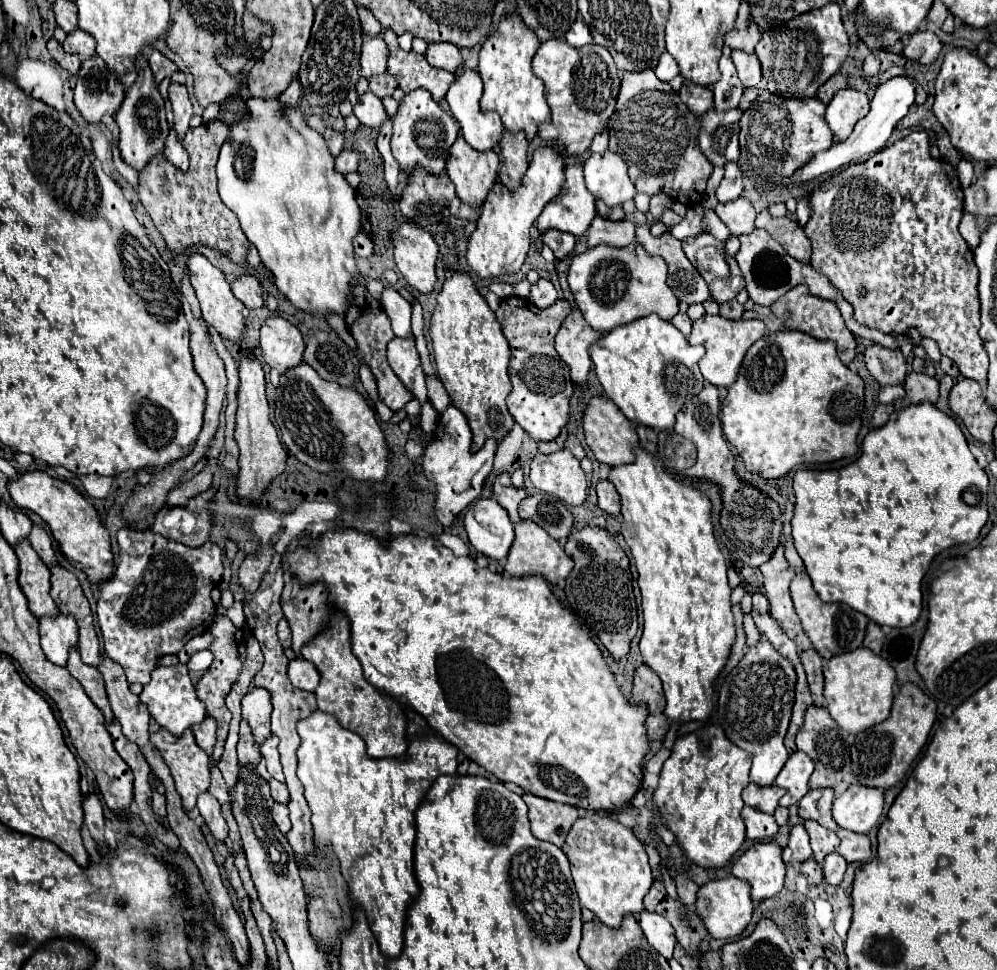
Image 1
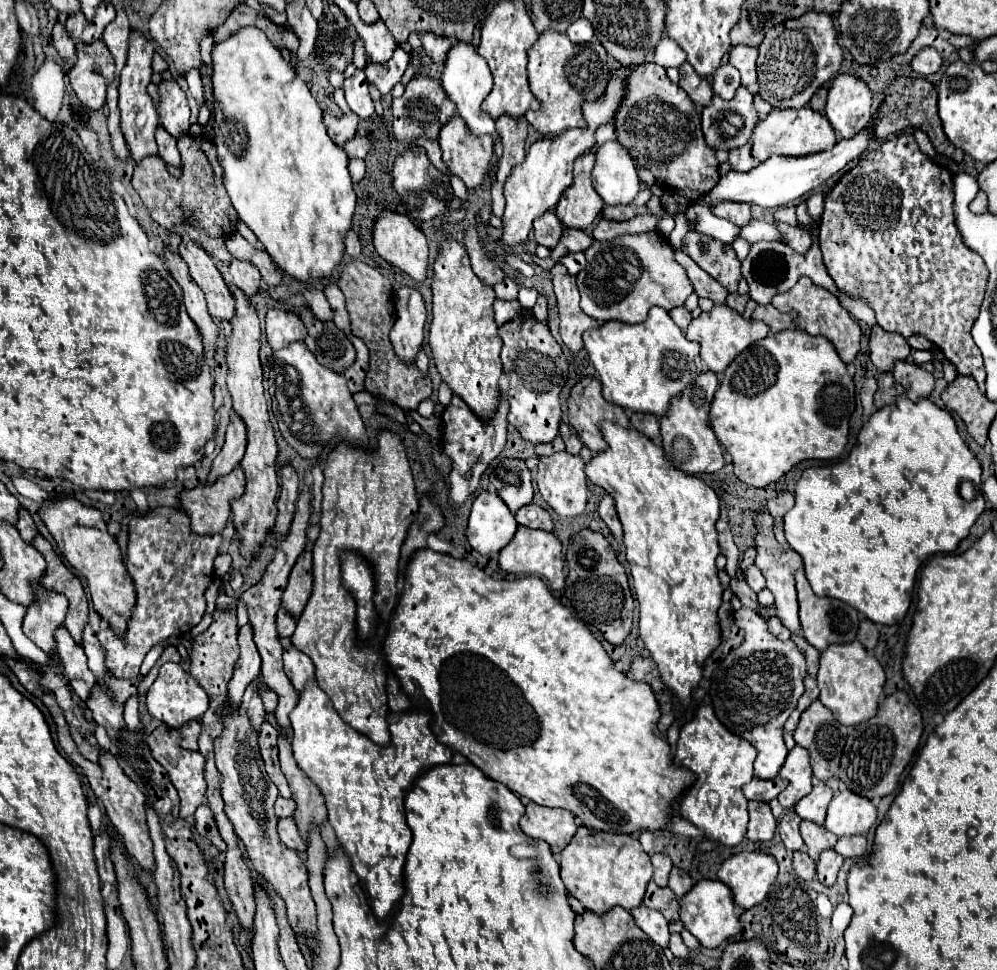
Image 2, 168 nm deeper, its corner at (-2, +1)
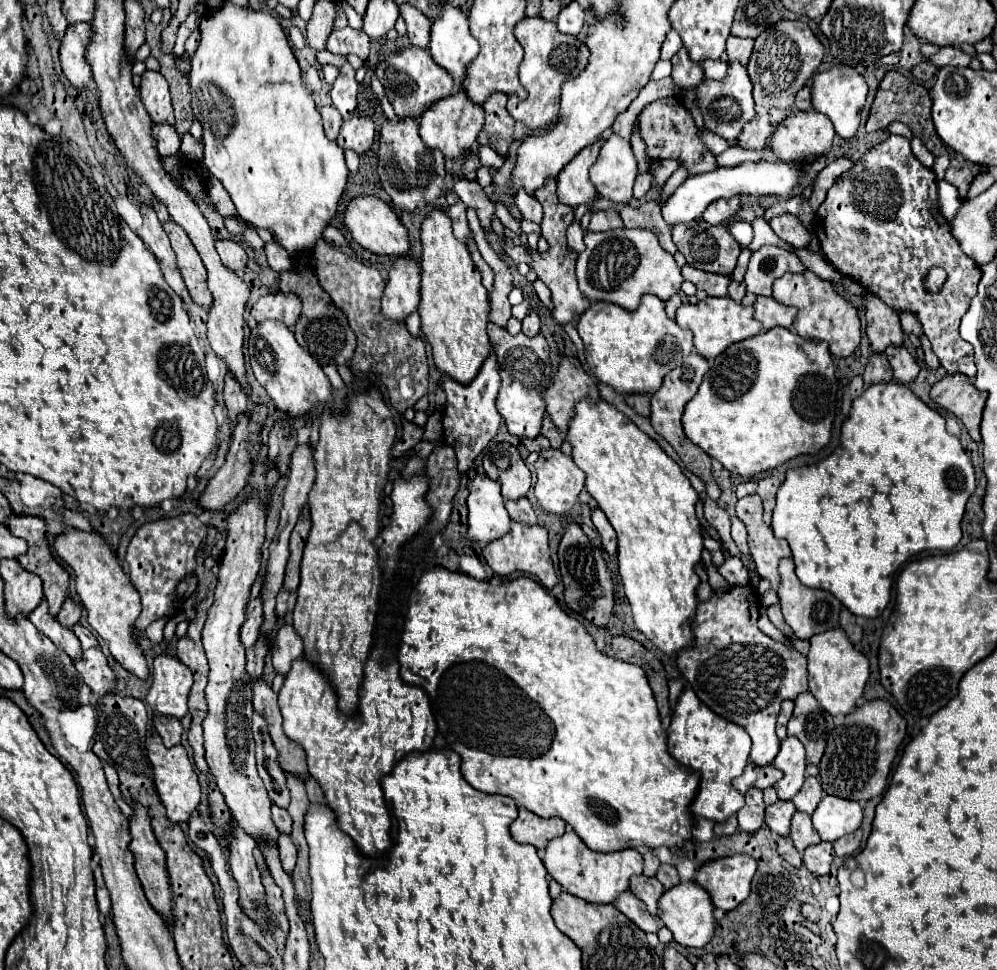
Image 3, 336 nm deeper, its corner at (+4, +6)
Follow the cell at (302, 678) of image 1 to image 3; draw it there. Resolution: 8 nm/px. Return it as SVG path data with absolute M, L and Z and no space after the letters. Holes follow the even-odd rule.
M282 626L274 638L274 646L272 646L272 664L274 670L282 676L286 676L292 668L292 662L302 660L304 652L302 652L302 640L300 636L294 632L292 626Z

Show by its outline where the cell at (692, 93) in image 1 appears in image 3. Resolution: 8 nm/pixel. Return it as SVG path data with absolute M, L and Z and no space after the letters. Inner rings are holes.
M680 48L672 58L672 80L680 88L696 88L704 80L700 64L694 64L684 48Z

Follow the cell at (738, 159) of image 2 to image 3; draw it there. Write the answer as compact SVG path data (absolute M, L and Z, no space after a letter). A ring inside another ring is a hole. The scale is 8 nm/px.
M780 20L780 24L774 24L768 28L768 32L762 32L754 40L754 52L748 62L748 76L754 84L754 102L756 102L756 116L750 120L742 134L738 136L736 144L744 150L762 150L766 146L768 134L772 132L772 126L768 122L766 110L772 106L790 108L794 104L796 92L808 82L808 78L814 76L818 66L822 64L822 58L826 54L824 44L818 40L818 36L810 30L808 24L800 20Z

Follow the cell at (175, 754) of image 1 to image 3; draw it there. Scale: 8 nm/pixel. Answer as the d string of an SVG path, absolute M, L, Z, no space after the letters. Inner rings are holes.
M150 730L146 736L146 748L148 748L148 758L154 768L154 778L156 778L156 790L160 794L162 804L166 806L166 814L172 822L186 822L190 814L196 810L200 804L200 784L198 784L198 774L194 772L194 766L188 758L188 752L184 746L172 746L166 748L160 740L160 734L156 730Z

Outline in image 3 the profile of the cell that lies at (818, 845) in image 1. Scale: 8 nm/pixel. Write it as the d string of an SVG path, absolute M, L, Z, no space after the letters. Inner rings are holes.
M796 812L796 814L792 816L790 838L792 838L792 842L794 842L794 846L796 846L798 852L804 852L808 846L822 842L822 840L820 840L820 834L818 834L818 832L814 830L814 826L812 826L810 816L808 816L808 814L800 814L800 812Z

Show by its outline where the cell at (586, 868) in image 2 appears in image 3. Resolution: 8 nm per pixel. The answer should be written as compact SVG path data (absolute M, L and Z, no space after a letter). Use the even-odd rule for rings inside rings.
M568 828L564 836L552 840L544 852L544 866L548 874L572 896L578 896L592 904L610 904L628 890L628 880L642 874L642 854L636 848L624 848L616 852L592 852L580 842L580 836Z

